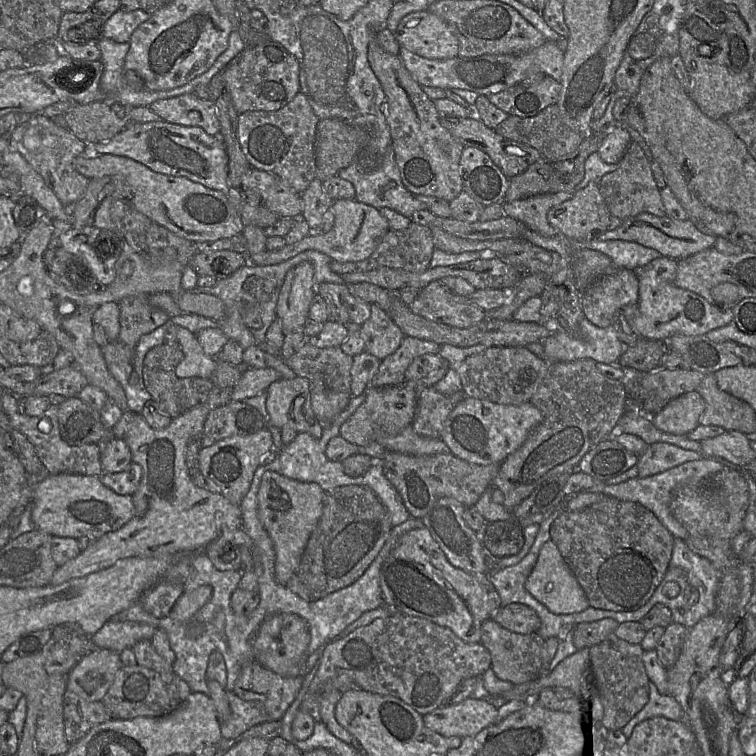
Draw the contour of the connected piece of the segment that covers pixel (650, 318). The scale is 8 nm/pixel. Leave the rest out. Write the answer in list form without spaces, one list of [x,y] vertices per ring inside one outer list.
[[[661,256],[642,267],[637,275],[639,314],[635,317],[633,326],[641,339],[667,341],[673,335],[705,335],[733,320],[732,309],[721,310],[709,304],[702,296],[675,285],[677,263],[678,260]]]

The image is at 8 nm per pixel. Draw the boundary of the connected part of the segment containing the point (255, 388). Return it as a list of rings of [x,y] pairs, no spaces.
[[[247,368],[232,388],[231,401],[244,401],[268,389],[271,383],[281,379],[273,368]]]

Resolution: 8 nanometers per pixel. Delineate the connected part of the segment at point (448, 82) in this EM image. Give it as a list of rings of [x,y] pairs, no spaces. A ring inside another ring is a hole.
[[[546,41],[541,46],[521,54],[483,54],[474,57],[453,57],[449,59],[428,59],[403,47],[398,56],[413,79],[421,86],[448,89],[465,89],[488,96],[500,92],[536,73],[551,76],[560,82],[564,52],[555,41]]]

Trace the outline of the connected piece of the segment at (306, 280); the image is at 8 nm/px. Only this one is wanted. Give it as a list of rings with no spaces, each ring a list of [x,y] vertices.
[[[301,262],[287,272],[276,307],[284,335],[305,325],[315,293],[314,267],[310,262]]]

